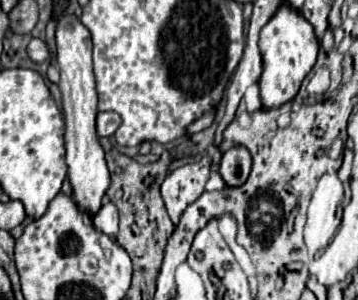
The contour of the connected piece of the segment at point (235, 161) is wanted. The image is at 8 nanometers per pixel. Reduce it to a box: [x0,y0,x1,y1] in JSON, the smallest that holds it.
[221,145,251,185]

